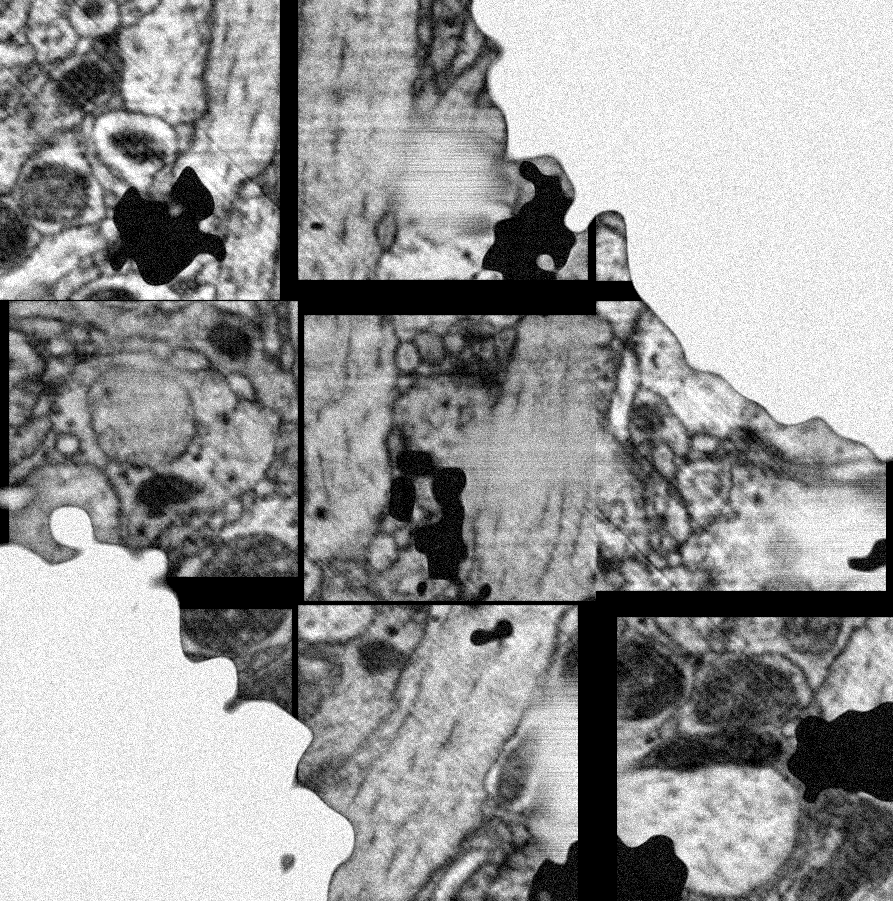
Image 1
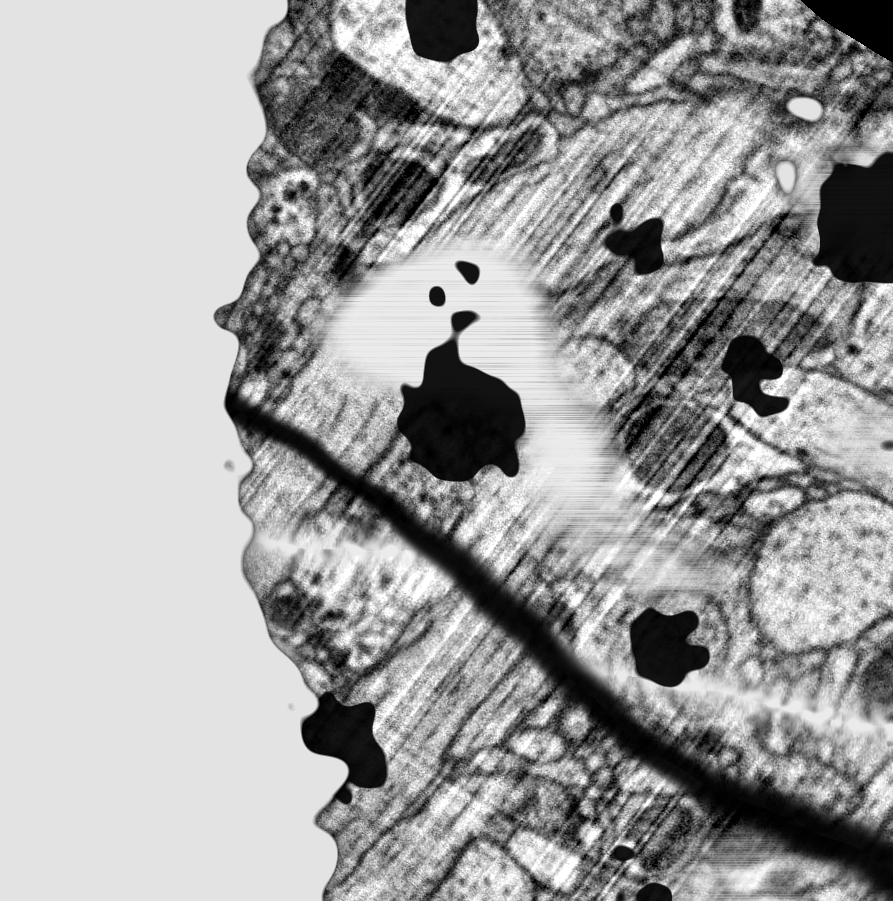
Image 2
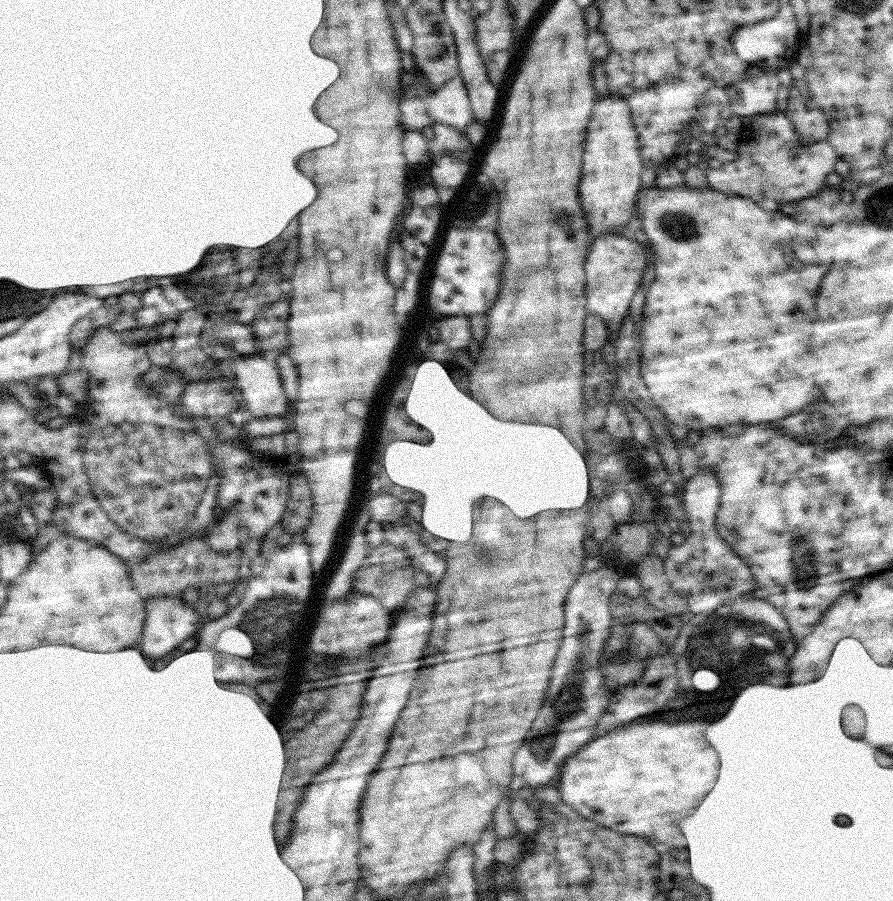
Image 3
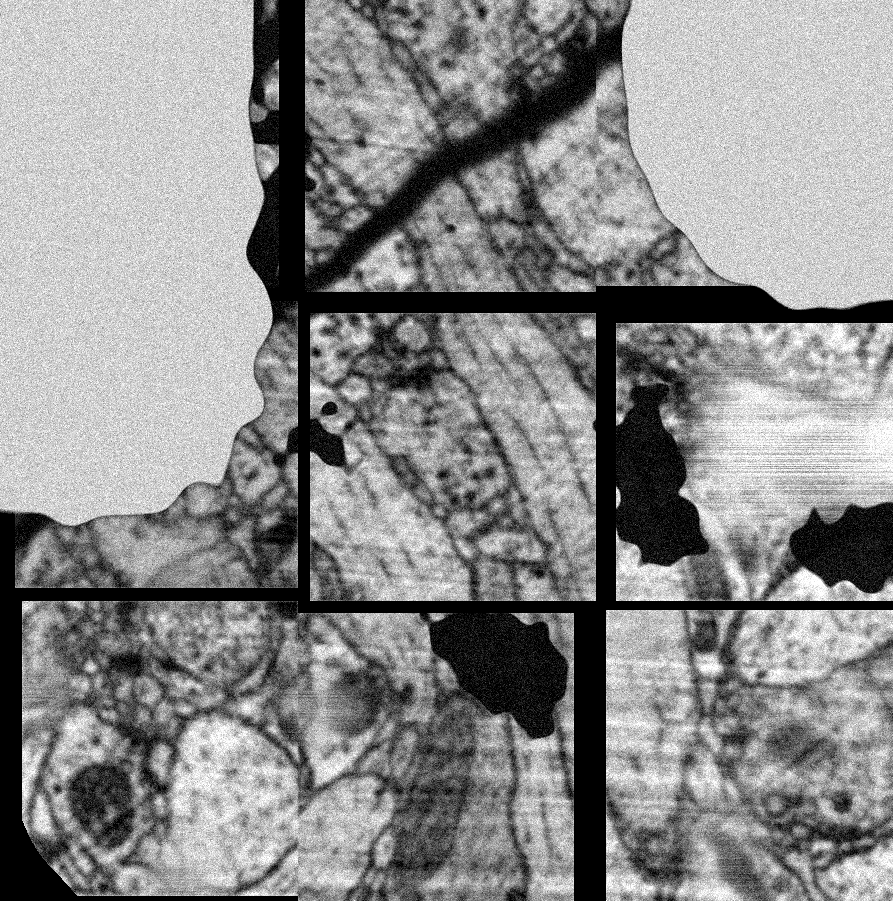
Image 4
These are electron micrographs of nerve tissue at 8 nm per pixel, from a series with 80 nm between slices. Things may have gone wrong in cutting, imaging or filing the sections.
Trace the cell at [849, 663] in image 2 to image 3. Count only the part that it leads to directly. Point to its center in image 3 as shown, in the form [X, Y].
[12, 557]

